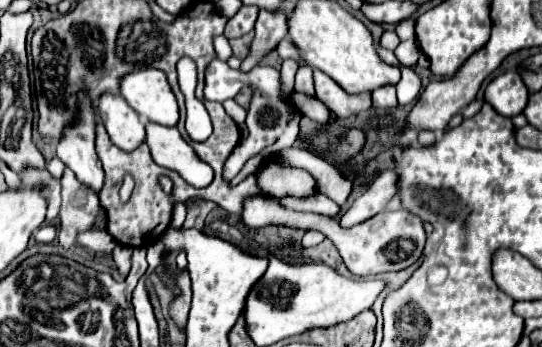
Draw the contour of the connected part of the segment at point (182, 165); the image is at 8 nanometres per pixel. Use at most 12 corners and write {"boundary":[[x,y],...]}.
{"boundary":[[147,123],[153,161],[193,187],[207,187],[213,169],[177,127]]}

